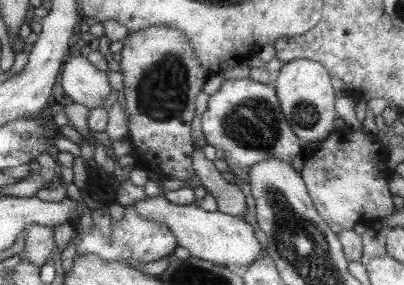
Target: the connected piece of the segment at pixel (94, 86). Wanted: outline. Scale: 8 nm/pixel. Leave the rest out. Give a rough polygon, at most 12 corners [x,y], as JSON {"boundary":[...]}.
{"boundary":[[86,36],[71,37],[62,87],[73,101],[107,108],[107,72],[86,56]]}

